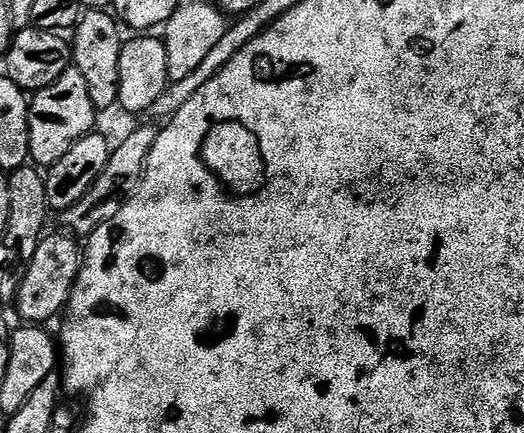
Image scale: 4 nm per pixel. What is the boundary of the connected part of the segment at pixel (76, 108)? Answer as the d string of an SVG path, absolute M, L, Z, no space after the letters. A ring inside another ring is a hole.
M74 66L58 78L50 86L31 97L29 106L29 154L30 160L36 166L51 166L64 157L74 142L87 136L97 127L98 109L90 102L90 90L86 86L86 78L82 78L82 70Z

